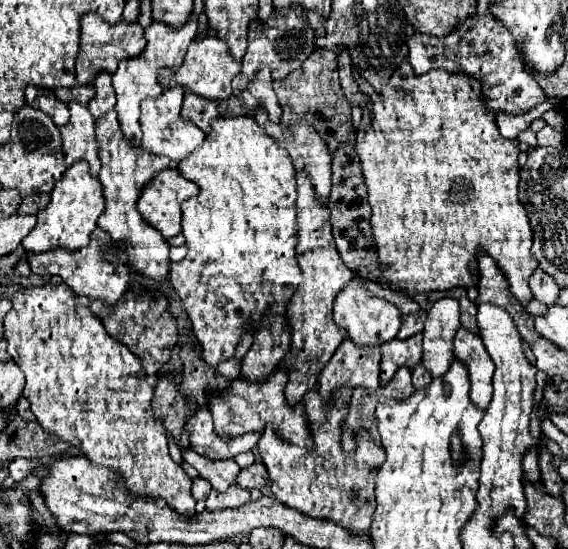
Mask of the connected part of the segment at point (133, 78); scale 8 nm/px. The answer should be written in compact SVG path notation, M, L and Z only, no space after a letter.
M190 17L190 21L186 25L182 25L180 29L172 29L172 27L166 27L164 23L152 21L152 25L144 31L144 37L146 37L148 45L142 51L142 55L122 61L116 69L116 73L112 75L112 87L114 87L116 97L118 97L118 101L116 101L118 123L120 123L120 129L124 133L124 139L128 143L132 143L132 147L140 147L140 137L142 137L142 129L140 129L140 123L138 123L140 103L144 99L156 99L164 93L164 87L158 81L158 73L164 67L170 69L170 71L180 69L180 63L186 55L186 49L192 43L192 39L196 37L196 29L198 29L196 17Z

